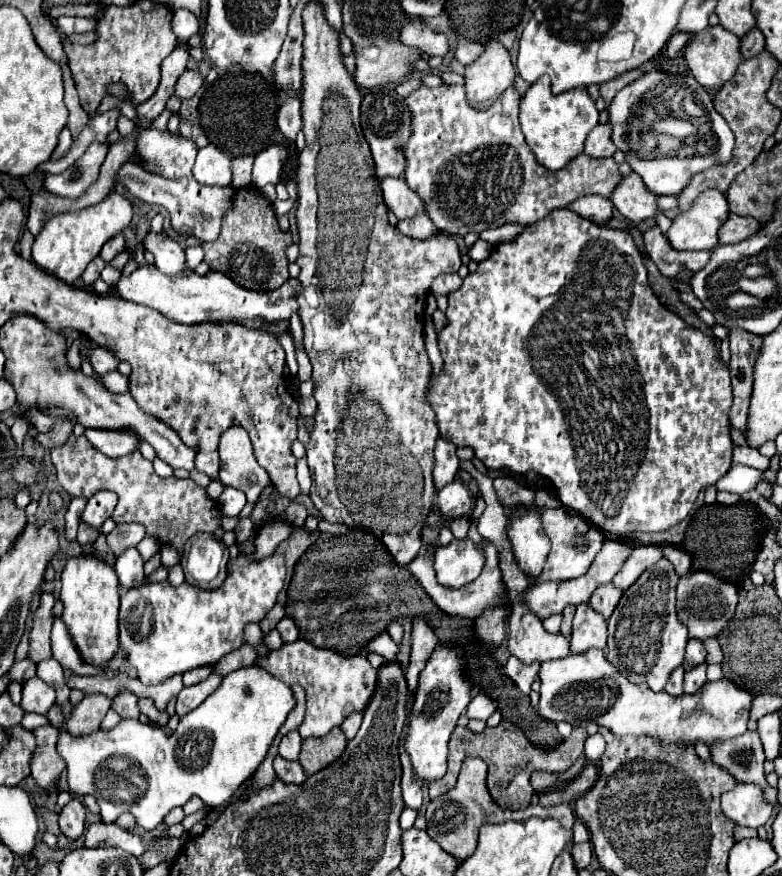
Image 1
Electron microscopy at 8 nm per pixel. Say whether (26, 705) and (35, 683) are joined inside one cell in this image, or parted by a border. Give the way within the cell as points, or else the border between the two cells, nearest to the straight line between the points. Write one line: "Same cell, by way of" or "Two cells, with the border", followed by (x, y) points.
Same cell, by way of (30, 694)

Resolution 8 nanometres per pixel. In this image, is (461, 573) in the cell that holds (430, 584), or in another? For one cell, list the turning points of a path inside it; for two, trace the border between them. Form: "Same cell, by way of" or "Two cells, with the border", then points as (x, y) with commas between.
Two cells, with the border (435, 549), (433, 567), (436, 578), (440, 584), (453, 589), (463, 588), (481, 576), (486, 563), (486, 555), (483, 549)

